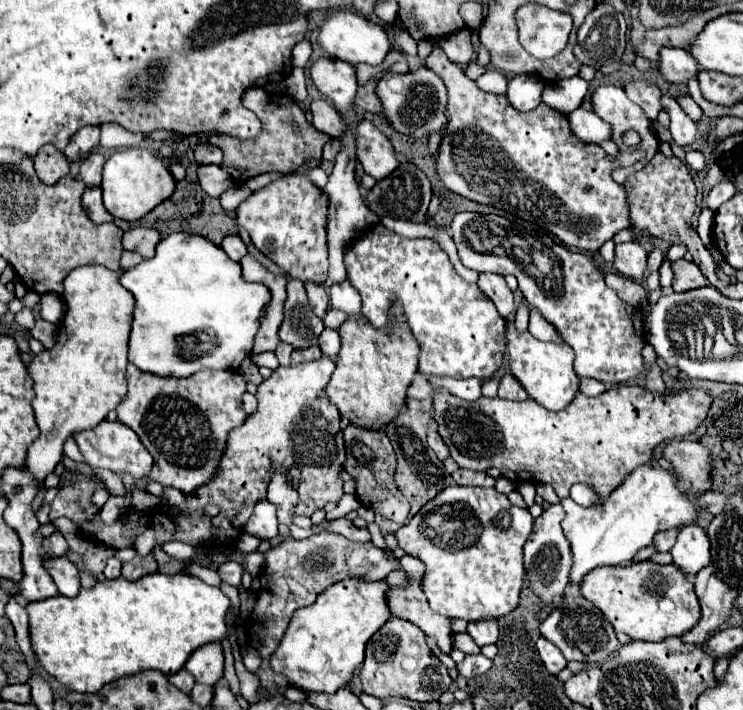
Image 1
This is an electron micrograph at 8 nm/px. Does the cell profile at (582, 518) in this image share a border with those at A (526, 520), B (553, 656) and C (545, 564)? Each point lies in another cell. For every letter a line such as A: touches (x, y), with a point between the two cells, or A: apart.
A: apart
B: apart
C: touches (567, 540)

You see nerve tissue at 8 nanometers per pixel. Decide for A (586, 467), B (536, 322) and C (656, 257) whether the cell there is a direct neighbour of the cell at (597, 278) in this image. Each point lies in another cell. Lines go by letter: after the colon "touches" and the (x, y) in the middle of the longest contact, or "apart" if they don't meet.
A: touches (620, 384)
B: touches (550, 323)
C: apart

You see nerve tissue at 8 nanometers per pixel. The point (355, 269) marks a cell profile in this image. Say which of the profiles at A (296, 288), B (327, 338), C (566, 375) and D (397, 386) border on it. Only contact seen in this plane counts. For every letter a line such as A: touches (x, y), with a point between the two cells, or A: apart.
A: apart
B: apart
C: touches (505, 338)
D: touches (407, 326)

